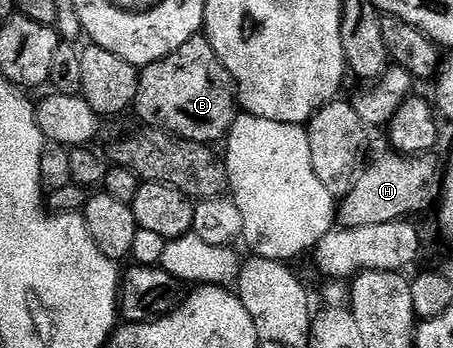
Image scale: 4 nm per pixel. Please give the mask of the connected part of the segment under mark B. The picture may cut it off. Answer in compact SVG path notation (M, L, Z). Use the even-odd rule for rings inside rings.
M201 34L190 38L186 46L178 46L174 54L139 69L140 81L134 112L140 115L141 125L158 132L168 132L171 136L181 136L184 140L209 146L215 140L223 141L238 115L238 93L232 82L232 75L222 66L218 54L210 46L207 36Z

